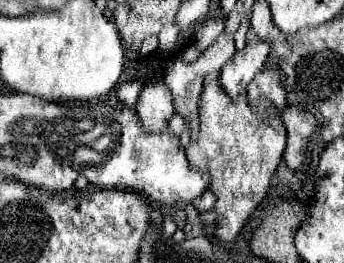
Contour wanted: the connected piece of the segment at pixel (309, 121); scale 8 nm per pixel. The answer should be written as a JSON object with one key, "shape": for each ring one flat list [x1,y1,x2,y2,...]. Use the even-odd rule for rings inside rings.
{"shape":[[286,107,280,117,282,117,282,123,288,133,284,161,290,169,298,171,304,165,304,159,306,159,304,153,306,153,306,147,308,147,312,133,318,127,318,121,312,113,296,109,296,107]]}

